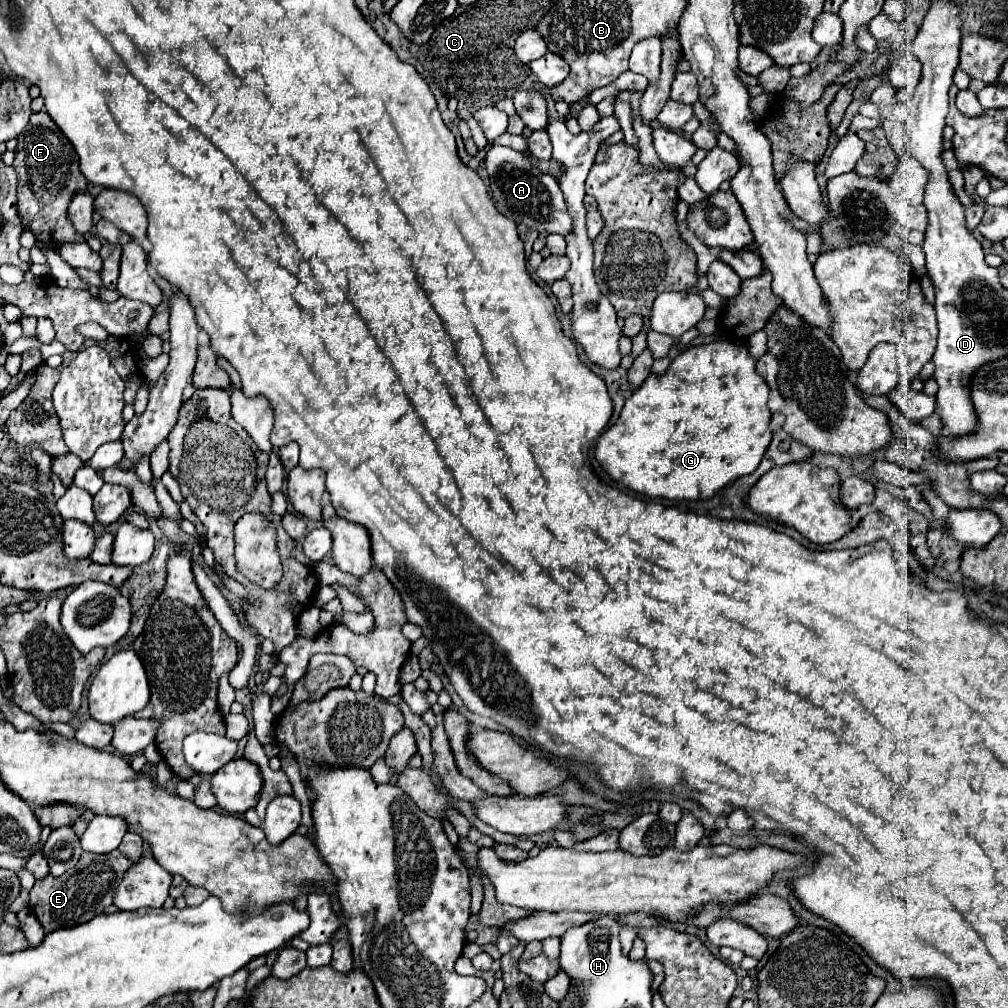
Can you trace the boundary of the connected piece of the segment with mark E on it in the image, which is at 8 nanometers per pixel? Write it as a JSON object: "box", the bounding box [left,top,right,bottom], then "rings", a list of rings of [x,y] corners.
{"box":[28,851,132,933],"rings":[[[84,851],[78,865],[70,869],[68,873],[64,873],[62,877],[46,875],[44,879],[38,879],[30,891],[28,907],[36,915],[36,919],[42,923],[46,933],[86,923],[94,915],[102,915],[104,909],[112,905],[116,887],[120,885],[130,865],[132,861],[128,861],[120,851],[112,851],[106,855],[94,855]]]}

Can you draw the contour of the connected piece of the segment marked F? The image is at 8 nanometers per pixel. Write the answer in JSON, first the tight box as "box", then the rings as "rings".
{"box":[12,111,88,249],"rings":[[[46,111],[34,113],[24,133],[18,135],[16,161],[12,167],[18,173],[18,215],[22,225],[32,229],[36,239],[50,249],[56,249],[66,241],[84,241],[84,237],[72,227],[66,209],[76,193],[88,191],[88,181],[78,169],[78,155],[72,143]]]}

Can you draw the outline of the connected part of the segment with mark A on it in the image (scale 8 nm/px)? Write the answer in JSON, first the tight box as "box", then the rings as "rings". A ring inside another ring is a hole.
{"box":[486,145,572,237],"rings":[[[494,145],[486,153],[486,169],[490,175],[490,189],[494,201],[508,219],[512,219],[514,223],[522,223],[538,233],[546,231],[566,237],[572,231],[572,217],[568,213],[562,191],[554,181],[554,177],[534,169],[518,151]]]}

